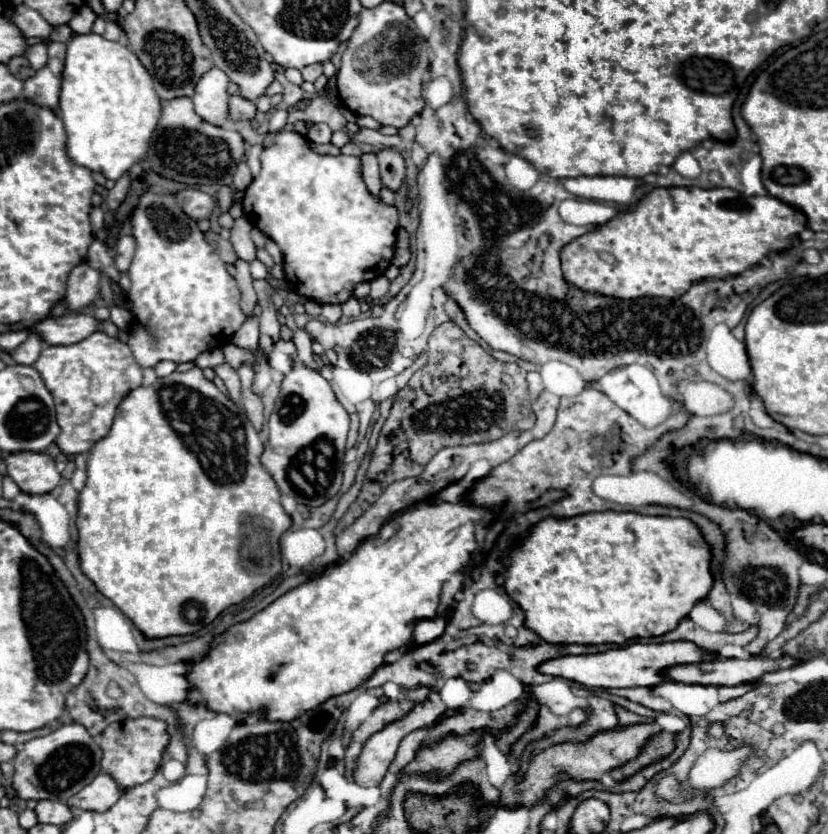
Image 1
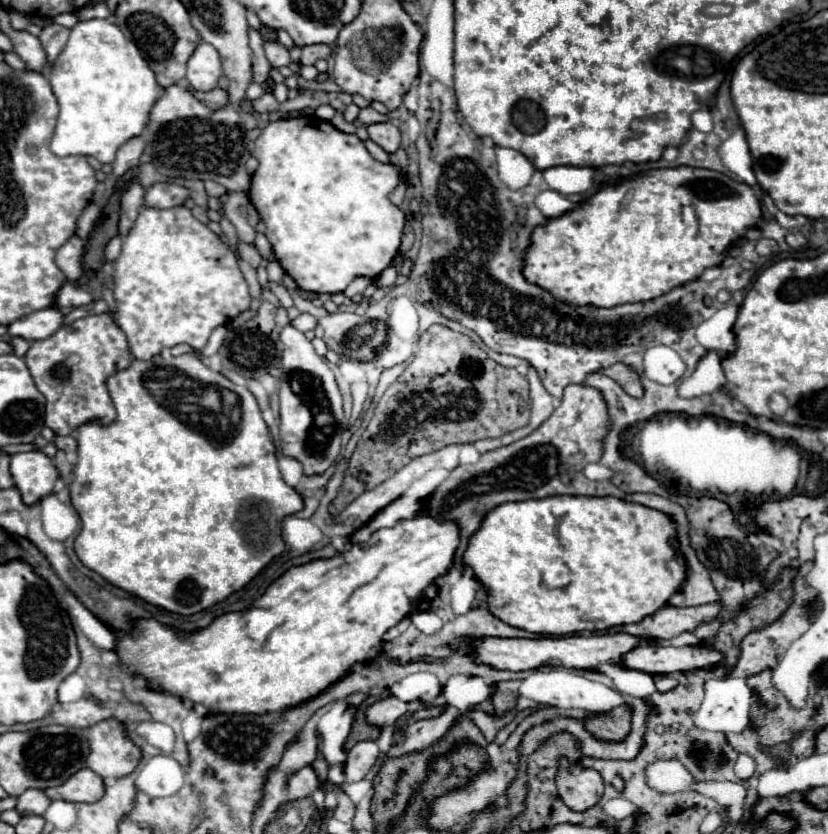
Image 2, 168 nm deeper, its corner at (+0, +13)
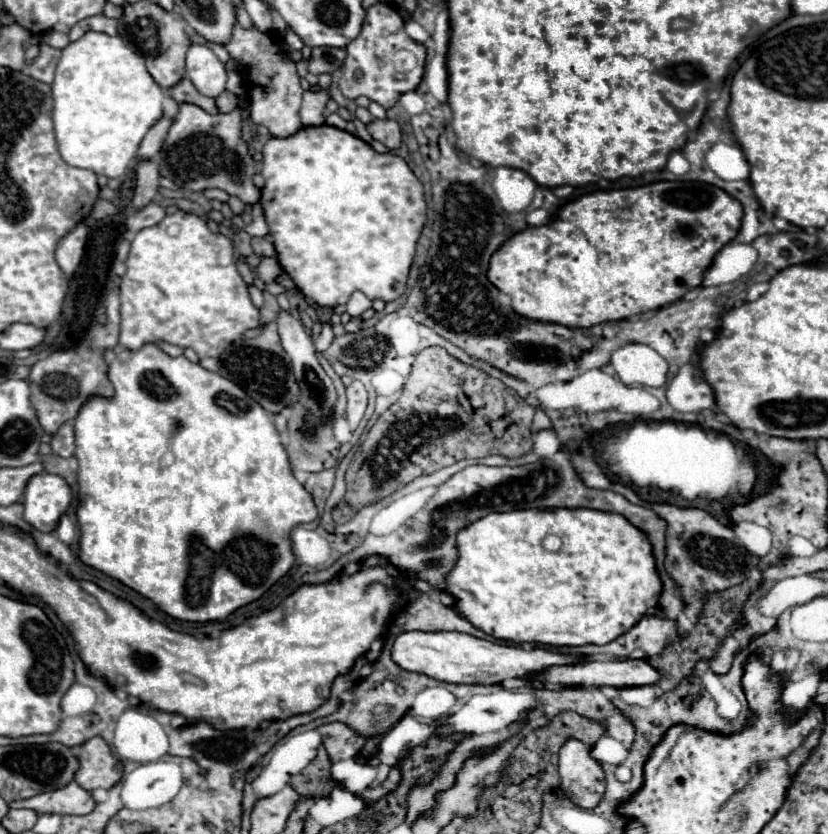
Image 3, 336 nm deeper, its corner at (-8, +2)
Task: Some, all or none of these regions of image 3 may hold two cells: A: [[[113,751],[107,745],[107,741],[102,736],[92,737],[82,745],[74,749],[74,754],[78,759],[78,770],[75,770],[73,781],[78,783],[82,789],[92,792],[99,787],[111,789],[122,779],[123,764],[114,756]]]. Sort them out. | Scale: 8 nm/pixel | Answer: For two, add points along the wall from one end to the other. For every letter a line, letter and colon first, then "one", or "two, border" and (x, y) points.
A: one

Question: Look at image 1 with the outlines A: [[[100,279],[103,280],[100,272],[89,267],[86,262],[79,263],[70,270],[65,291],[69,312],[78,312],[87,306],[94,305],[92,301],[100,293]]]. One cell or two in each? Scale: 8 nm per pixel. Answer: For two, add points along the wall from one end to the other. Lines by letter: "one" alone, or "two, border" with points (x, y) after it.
A: one

